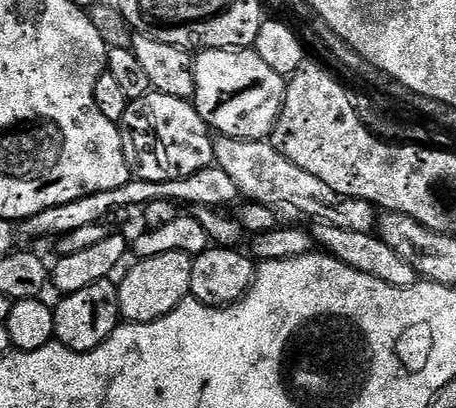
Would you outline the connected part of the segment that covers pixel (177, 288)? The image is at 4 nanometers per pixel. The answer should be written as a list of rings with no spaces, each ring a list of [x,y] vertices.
[[[186,252],[155,254],[155,258],[137,260],[129,268],[129,273],[117,284],[117,305],[122,321],[153,323],[171,314],[189,296],[189,266],[191,258]]]

